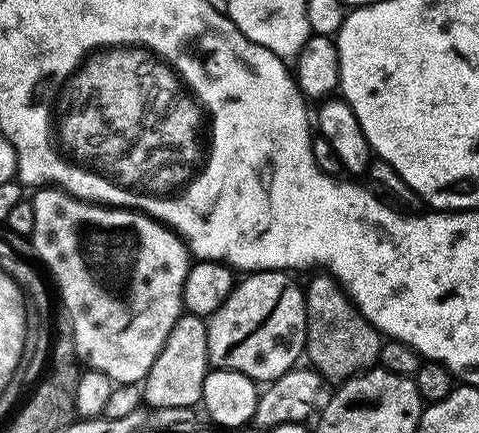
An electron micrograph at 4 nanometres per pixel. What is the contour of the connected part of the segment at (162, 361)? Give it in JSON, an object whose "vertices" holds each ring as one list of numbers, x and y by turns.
{"vertices":[[182,313,173,332,165,340,153,368,149,368,143,379,143,400,151,408,198,407,203,401,203,385,209,369,207,360,207,324,200,315]]}

